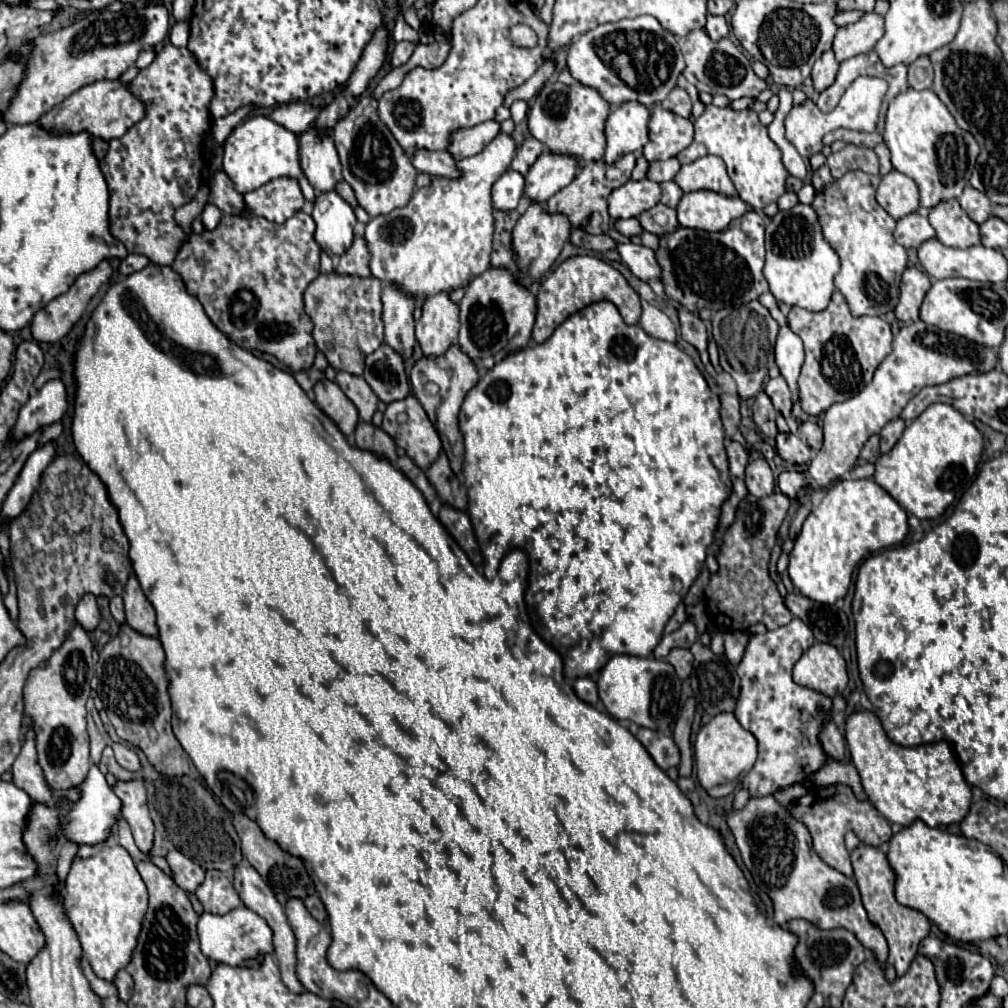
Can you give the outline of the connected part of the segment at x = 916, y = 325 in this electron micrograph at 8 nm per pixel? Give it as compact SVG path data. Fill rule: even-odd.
M917 320L909 326L903 326L901 332L893 340L893 352L879 364L871 384L859 392L857 396L833 404L823 418L823 448L811 460L807 472L783 472L779 476L779 488L791 500L795 500L801 486L809 484L813 488L827 486L833 480L839 480L847 474L859 458L863 444L873 436L879 434L881 428L897 420L901 410L907 406L911 396L925 386L931 384L945 384L955 376L975 374L975 372L991 372L997 364L997 352L983 344L975 344L963 336L955 336L951 332L943 332L941 328L931 328L925 322Z

